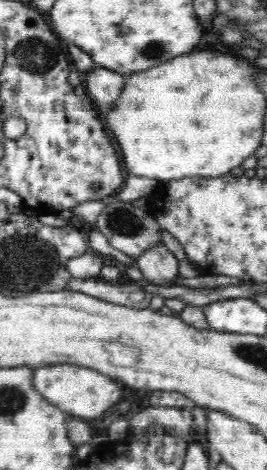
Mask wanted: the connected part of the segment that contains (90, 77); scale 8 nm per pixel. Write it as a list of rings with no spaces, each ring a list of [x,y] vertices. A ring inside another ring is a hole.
[[[95,66],[91,72],[83,75],[85,92],[93,102],[98,113],[108,114],[114,110],[125,78],[118,72]]]

